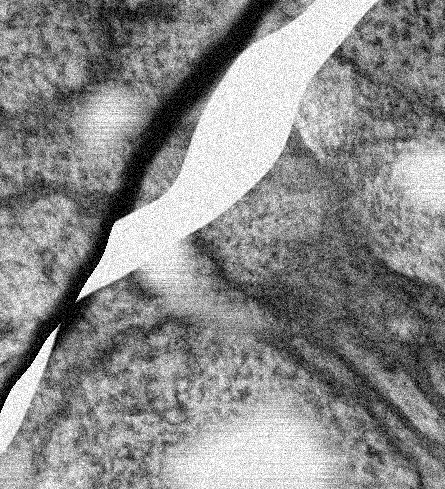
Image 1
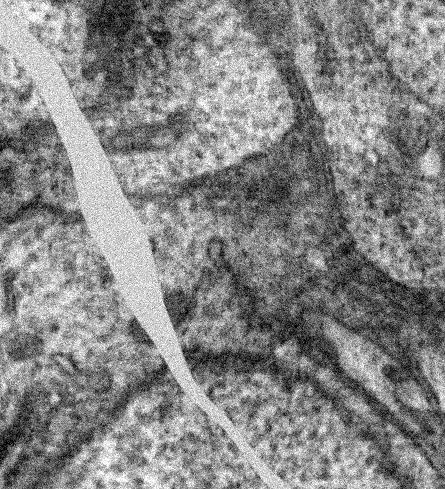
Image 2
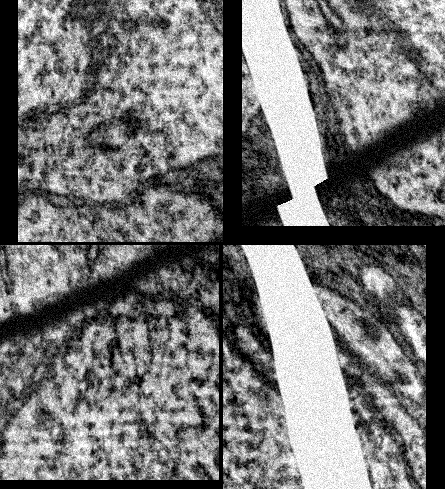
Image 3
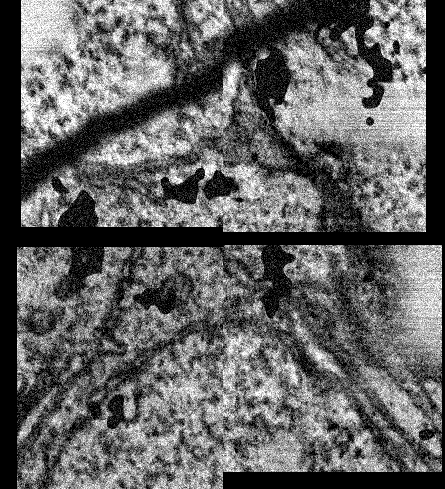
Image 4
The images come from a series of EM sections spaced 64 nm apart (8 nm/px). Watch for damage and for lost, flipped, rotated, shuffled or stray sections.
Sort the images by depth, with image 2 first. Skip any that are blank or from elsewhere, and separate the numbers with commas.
2, 3, 1, 4

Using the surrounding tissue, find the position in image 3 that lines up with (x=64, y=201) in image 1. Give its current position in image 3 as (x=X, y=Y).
(x=46, y=208)

